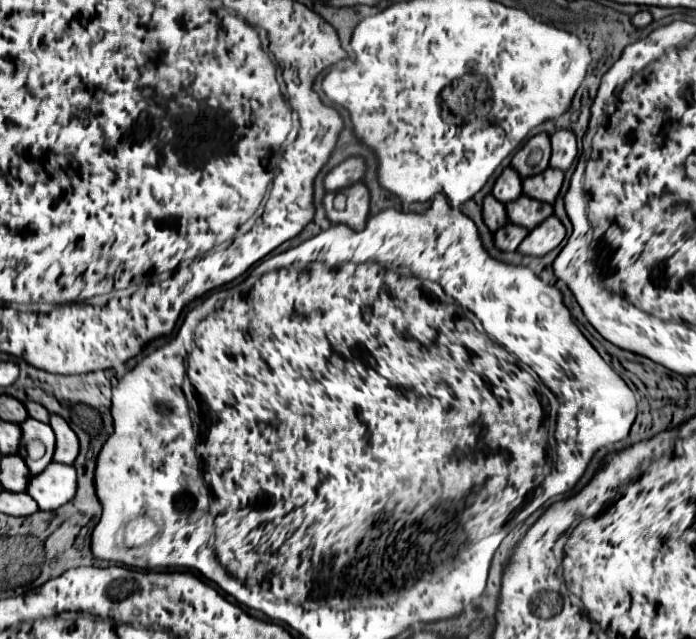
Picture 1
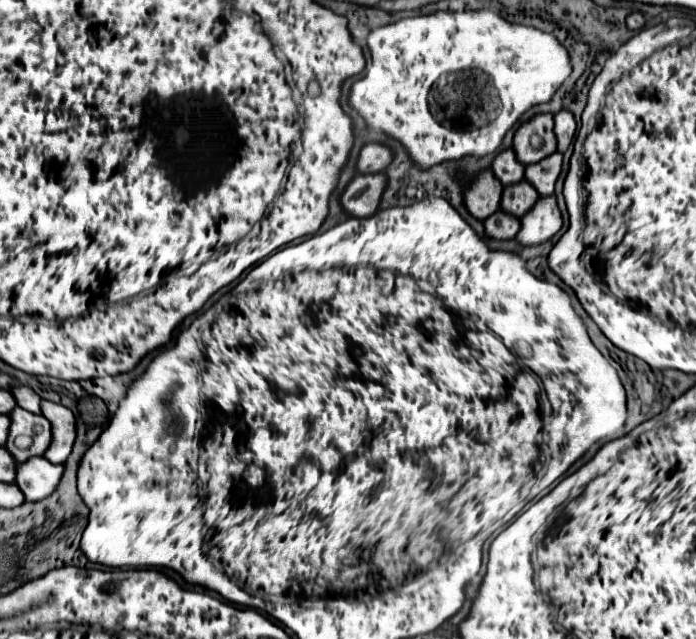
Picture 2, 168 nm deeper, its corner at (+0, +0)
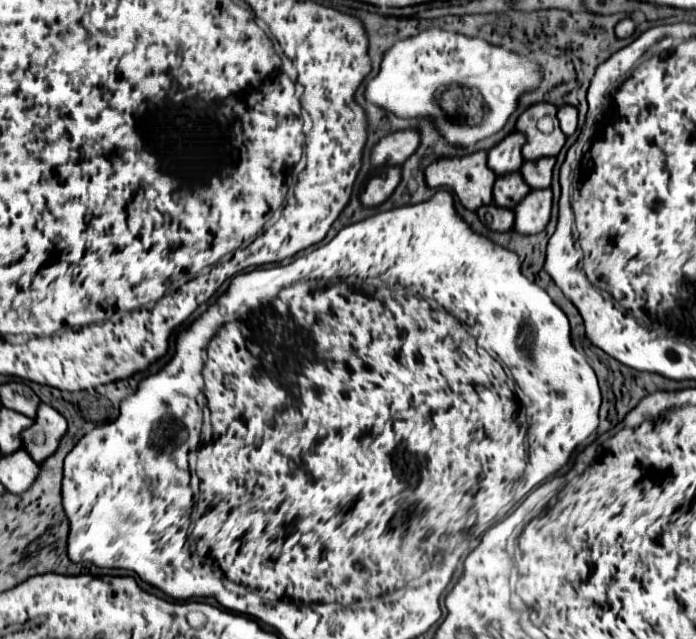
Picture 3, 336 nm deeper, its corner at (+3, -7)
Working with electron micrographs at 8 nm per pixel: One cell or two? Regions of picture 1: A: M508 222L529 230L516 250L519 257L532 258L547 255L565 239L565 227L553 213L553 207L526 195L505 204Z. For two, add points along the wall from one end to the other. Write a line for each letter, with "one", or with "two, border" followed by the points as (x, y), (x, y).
A: two, border (554, 214), (548, 216), (530, 232)

